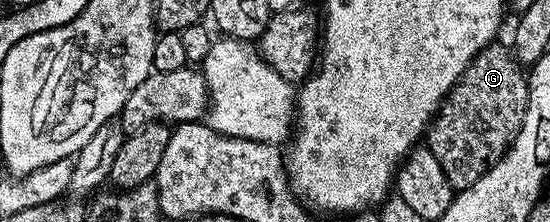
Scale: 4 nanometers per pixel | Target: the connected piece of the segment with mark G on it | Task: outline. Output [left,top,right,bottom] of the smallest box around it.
[424,42,530,190]

